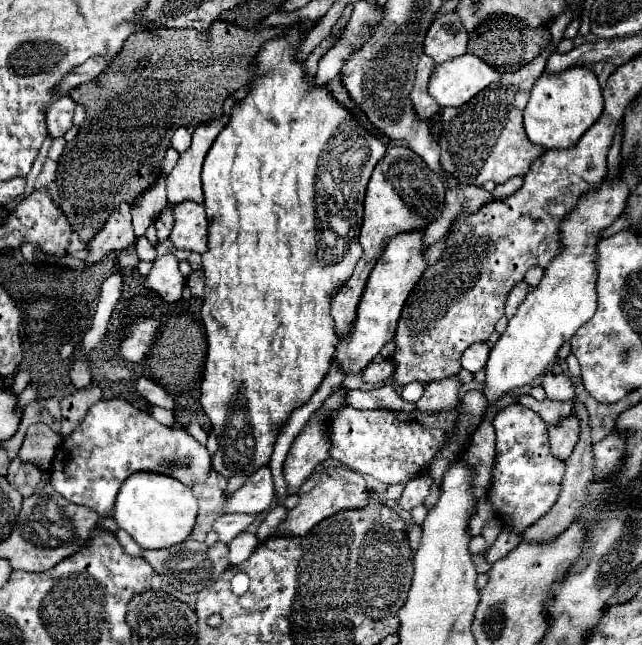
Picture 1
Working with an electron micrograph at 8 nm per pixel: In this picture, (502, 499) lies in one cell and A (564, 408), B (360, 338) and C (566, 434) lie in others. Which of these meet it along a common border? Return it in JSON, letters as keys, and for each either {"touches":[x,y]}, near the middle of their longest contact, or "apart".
{"A":{"touches":[534,412]},"B":"apart","C":{"touches":[549,447]}}

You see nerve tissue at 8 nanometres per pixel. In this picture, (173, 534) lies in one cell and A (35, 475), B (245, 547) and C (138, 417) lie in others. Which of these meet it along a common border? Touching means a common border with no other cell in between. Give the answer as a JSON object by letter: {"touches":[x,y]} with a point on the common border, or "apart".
{"A":"apart","B":"apart","C":{"touches":[152,471]}}

